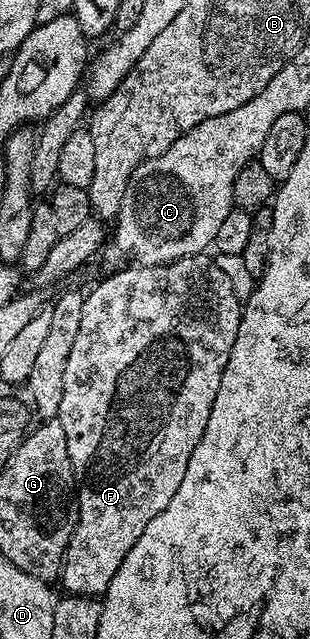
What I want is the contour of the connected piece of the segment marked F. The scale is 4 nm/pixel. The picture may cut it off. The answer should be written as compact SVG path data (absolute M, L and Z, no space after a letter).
M206 255L181 257L166 265L138 265L130 267L134 269L122 269L119 273L104 278L90 294L87 292L82 298L84 311L80 318L80 331L76 331L76 343L72 343L72 352L64 366L64 393L60 395L56 418L60 427L64 427L64 439L68 441L68 459L72 463L78 499L78 522L66 548L66 558L62 560L60 574L60 585L66 588L63 590L67 594L92 598L105 594L116 571L120 571L120 563L124 563L136 539L144 535L144 527L148 527L148 523L152 523L152 519L156 519L156 515L168 507L172 495L176 495L176 487L180 487L184 471L188 471L188 459L192 459L192 451L196 443L200 443L204 427L208 427L208 415L212 411L216 391L220 391L220 379L224 375L232 343L236 343L236 331L240 331L243 306L240 297L238 301L238 293L234 290L229 275L208 258Z

